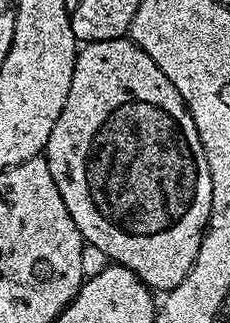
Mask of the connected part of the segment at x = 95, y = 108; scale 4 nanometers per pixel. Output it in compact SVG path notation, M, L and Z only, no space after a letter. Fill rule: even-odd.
M130 37L85 43L78 48L69 97L65 97L61 117L57 117L57 125L53 125L53 133L45 148L45 158L49 173L53 173L53 181L57 181L61 201L65 201L65 209L69 209L69 217L73 217L77 229L90 246L92 243L101 254L108 255L112 264L129 268L152 292L166 293L185 281L189 269L195 263L197 249L201 249L203 233L211 221L213 181L209 177L209 161L205 161L205 149L197 137L193 117L187 112L187 102L181 93L177 93L177 89L173 89L173 81L169 81L169 77L157 69L157 61L153 61L153 57L142 51Z

